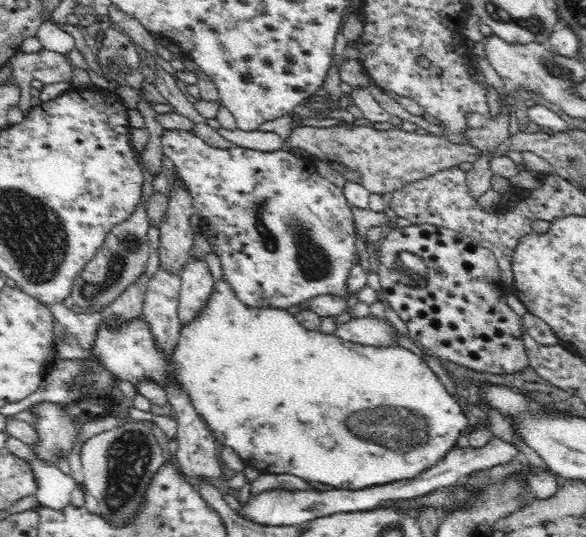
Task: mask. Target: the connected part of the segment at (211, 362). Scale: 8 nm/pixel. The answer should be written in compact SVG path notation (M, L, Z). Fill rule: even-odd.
M208 254L204 261L208 264L212 275L216 279L213 292L209 295L206 305L201 310L195 312L194 319L190 323L182 322L181 334L175 344L175 348L171 351L161 349L155 339L155 335L151 332L149 323L141 316L124 322L118 327L102 324L96 337L90 347L90 355L92 359L86 359L84 362L85 373L74 379L74 399L66 404L55 404L52 402L40 402L32 409L34 429L38 432L38 441L33 446L34 454L52 466L58 468L61 459L70 457L76 453L78 449L86 441L81 439L81 434L87 430L96 430L98 427L106 426L108 423L105 419L111 419L111 408L120 405L120 401L116 399L116 391L120 390L118 383L128 381L132 385L136 385L140 379L154 379L158 386L164 385L164 381L172 377L174 383L178 383L178 388L184 390L184 394L188 395L190 403L199 413L201 418L207 423L209 429L215 435L220 446L231 447L246 463L254 469L268 474L288 474L296 476L310 483L319 483L322 485L330 485L333 488L343 490L361 490L379 486L390 482L409 480L418 477L423 471L436 465L450 450L457 446L458 437L464 429L470 429L473 419L469 416L467 406L462 402L458 402L458 398L454 398L450 391L446 390L446 386L442 383L442 379L438 379L438 375L434 373L434 367L430 367L430 363L426 363L426 358L420 357L410 352L410 347L403 347L402 343L398 345L390 345L390 347L372 347L364 346L351 341L346 341L341 337L326 332L313 332L306 329L295 316L285 309L278 308L257 308L246 305L237 296L233 287L227 283L224 278L224 269L222 269L222 261L216 254Z

